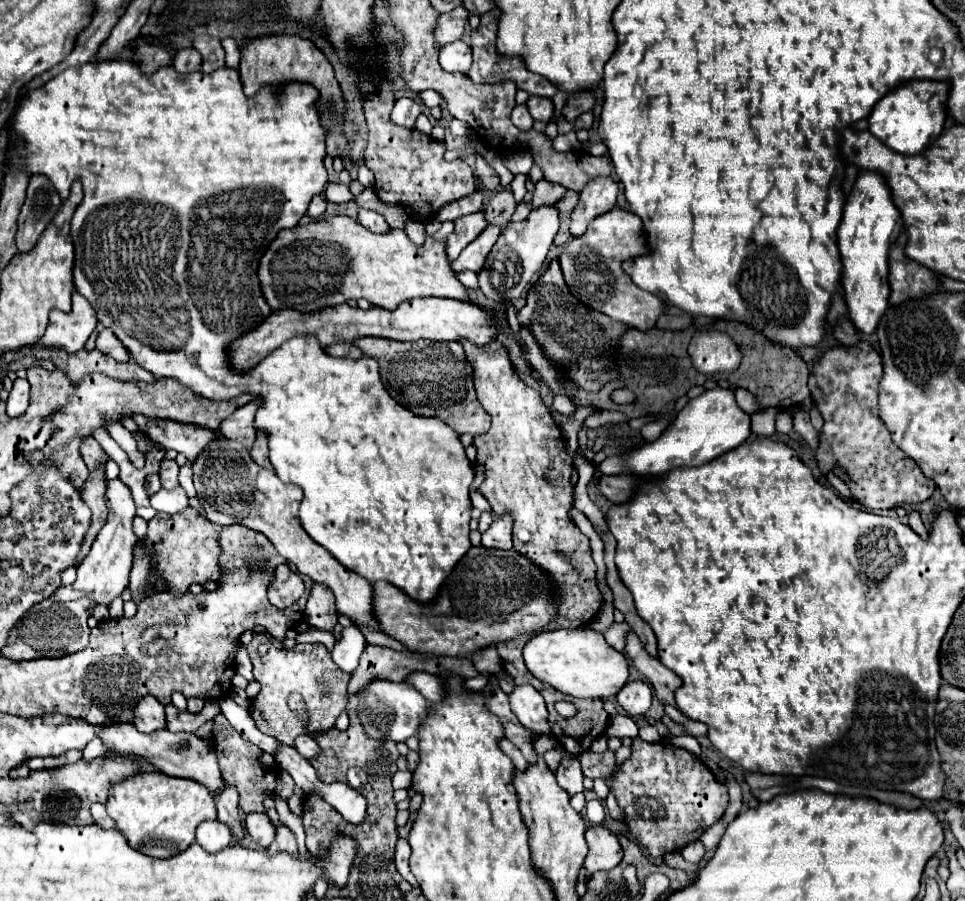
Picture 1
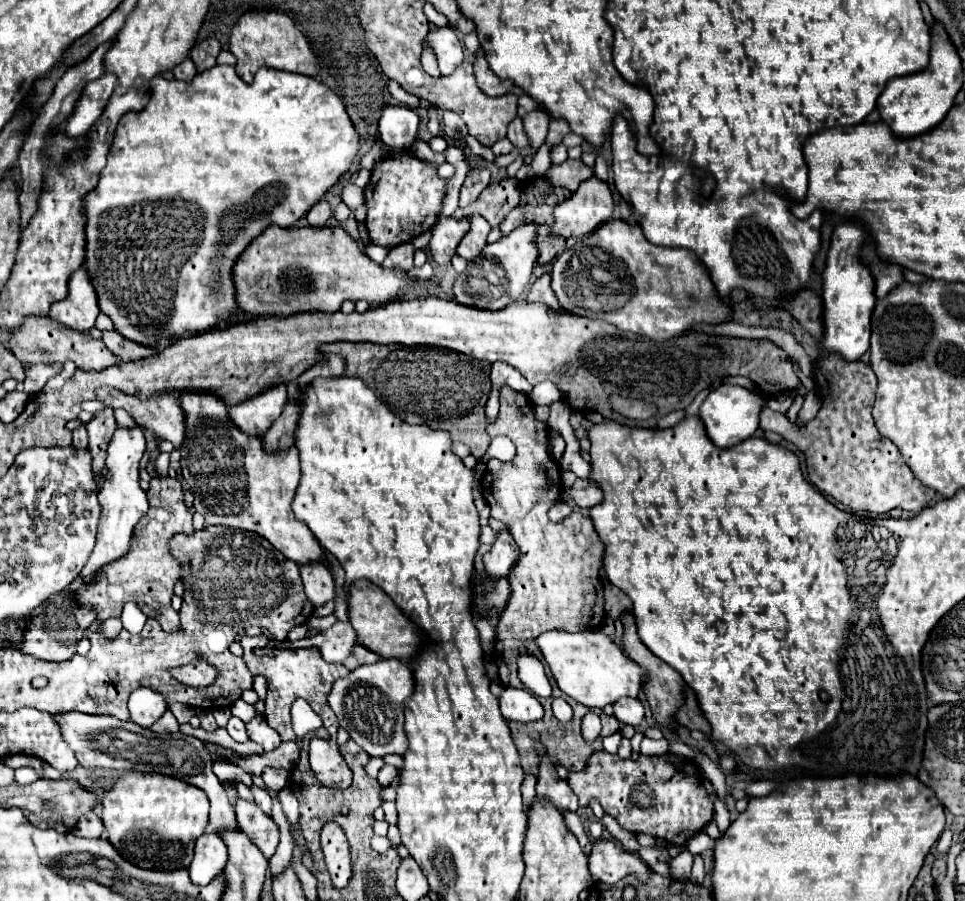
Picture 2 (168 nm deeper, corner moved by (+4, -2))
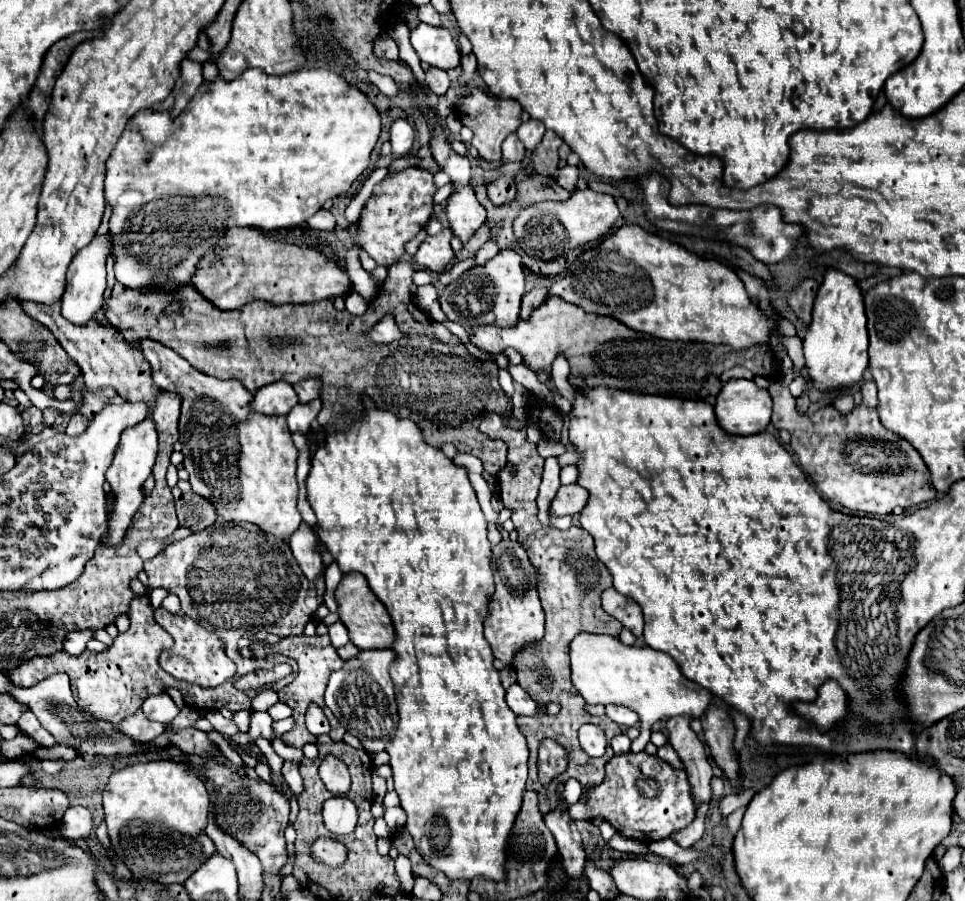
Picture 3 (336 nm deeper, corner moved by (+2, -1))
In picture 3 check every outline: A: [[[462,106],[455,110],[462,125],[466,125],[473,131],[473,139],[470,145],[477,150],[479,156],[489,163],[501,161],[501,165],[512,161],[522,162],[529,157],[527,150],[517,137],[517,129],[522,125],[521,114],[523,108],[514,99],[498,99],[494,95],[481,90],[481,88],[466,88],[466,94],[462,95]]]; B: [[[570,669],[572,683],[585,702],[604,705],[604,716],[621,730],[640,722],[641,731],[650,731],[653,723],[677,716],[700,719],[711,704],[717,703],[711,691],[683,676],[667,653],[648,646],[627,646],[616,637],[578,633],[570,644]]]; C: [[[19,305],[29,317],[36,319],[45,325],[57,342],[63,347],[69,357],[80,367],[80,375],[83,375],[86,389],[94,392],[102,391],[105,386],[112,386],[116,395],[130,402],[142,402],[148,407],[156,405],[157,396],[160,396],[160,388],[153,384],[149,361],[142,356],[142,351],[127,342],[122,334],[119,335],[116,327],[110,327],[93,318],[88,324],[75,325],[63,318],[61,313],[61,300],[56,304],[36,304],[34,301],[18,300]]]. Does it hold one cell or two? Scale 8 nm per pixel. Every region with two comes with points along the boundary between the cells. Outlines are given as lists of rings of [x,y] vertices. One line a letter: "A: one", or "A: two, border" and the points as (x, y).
A: two, border (515, 133), (511, 132), (502, 141), (500, 160)
B: two, border (605, 706), (608, 703), (614, 703), (630, 708), (636, 714), (639, 721)
C: one

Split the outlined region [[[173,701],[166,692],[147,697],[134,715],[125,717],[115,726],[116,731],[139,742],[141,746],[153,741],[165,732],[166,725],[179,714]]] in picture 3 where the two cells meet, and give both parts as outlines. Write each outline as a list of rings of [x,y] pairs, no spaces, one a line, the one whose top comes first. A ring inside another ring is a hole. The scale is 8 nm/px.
[[[162,692],[147,697],[140,709],[147,719],[162,723],[162,725],[169,725],[179,714],[179,709],[173,701],[168,693]]]
[[[139,709],[134,715],[125,717],[115,728],[119,733],[127,735],[127,737],[143,746],[164,733],[166,725],[147,719],[146,715]]]

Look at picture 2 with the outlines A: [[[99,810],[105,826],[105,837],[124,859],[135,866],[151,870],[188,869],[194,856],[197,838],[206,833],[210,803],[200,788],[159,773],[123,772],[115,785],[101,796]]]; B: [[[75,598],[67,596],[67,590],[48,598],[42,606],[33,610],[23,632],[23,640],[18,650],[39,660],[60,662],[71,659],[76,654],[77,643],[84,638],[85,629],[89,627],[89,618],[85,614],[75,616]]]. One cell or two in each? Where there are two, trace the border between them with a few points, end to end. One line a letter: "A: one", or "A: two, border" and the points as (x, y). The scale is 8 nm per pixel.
A: one
B: one

